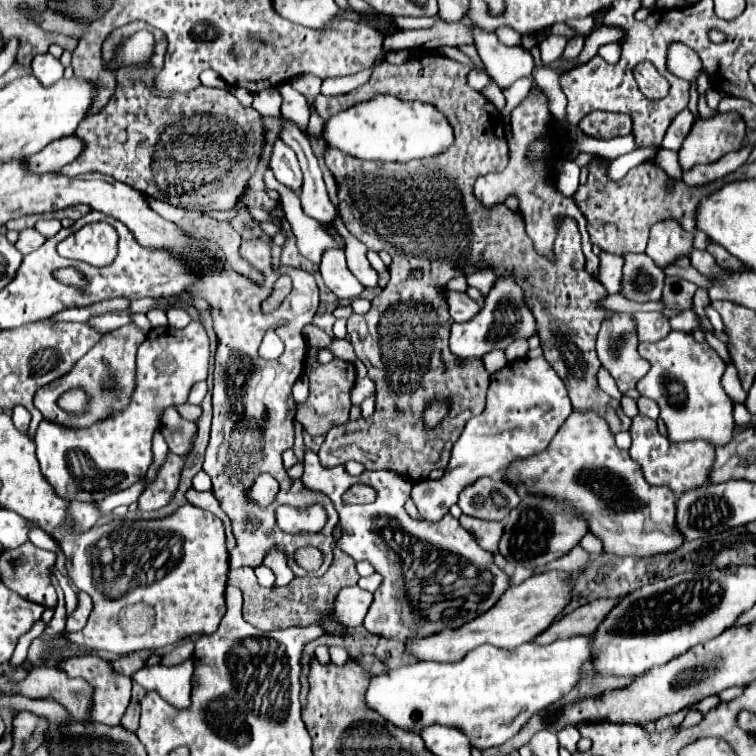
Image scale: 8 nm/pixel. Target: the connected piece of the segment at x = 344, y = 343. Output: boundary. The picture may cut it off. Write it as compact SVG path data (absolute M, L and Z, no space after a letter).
M333 339L331 345L327 347L335 357L343 359L343 361L349 361L349 363L355 363L357 357L355 357L355 351L353 351L353 345L349 339Z

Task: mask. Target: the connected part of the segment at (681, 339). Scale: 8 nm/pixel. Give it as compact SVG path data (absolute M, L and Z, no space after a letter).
M671 331L655 343L641 343L639 355L651 363L651 371L637 383L643 397L657 401L661 419L667 425L667 439L681 443L703 439L715 449L731 441L735 433L733 403L721 387L725 361L707 343L697 343L689 333Z

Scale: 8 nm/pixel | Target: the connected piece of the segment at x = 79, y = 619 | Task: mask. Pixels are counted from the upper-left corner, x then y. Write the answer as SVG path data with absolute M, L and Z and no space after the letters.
M77 593L79 595L79 605L77 609L67 617L67 625L65 625L65 635L69 633L75 633L75 631L81 631L89 619L89 613L93 609L93 603L91 603L91 597L87 593Z

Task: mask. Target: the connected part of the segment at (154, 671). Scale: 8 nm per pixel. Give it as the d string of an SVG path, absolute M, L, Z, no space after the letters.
M193 655L173 667L167 665L147 665L133 681L147 691L159 691L163 699L173 703L175 707L189 707L189 693L191 693L191 675L193 675Z

